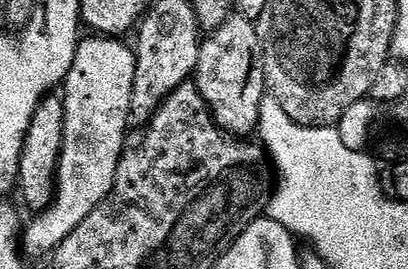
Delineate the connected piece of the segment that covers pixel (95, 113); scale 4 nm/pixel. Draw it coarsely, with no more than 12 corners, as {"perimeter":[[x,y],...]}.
{"perimeter":[[88,35],[62,86],[56,191],[22,233],[57,249],[114,187],[133,46]]}

